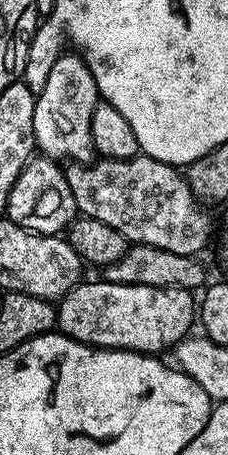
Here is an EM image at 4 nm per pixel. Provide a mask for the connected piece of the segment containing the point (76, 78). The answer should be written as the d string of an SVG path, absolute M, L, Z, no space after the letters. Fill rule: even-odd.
M61 53L46 76L42 92L36 95L34 108L34 136L41 155L53 160L72 158L73 163L88 164L93 161L90 116L98 101L96 81L79 53Z

